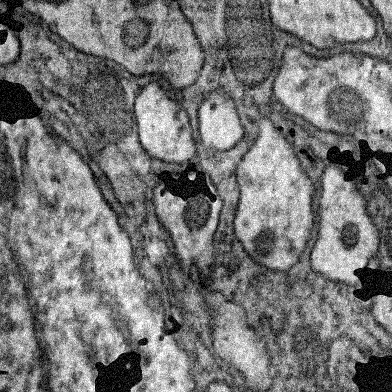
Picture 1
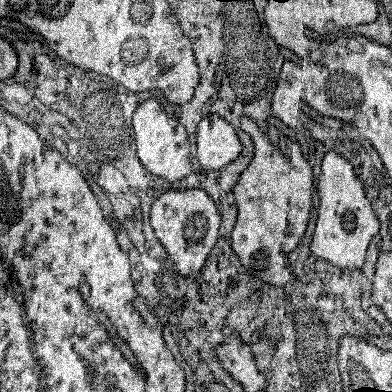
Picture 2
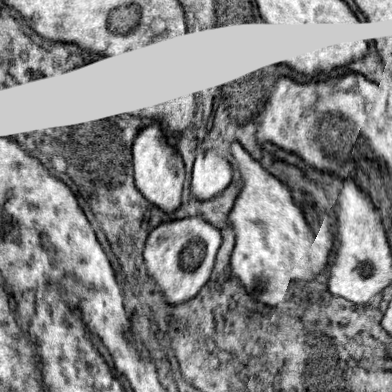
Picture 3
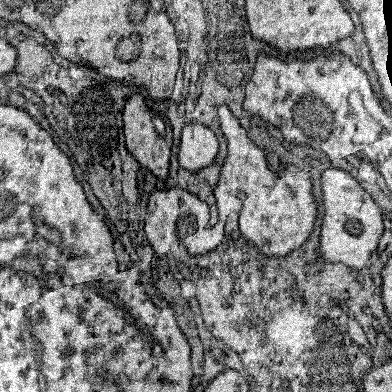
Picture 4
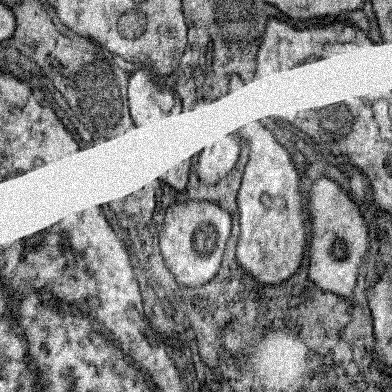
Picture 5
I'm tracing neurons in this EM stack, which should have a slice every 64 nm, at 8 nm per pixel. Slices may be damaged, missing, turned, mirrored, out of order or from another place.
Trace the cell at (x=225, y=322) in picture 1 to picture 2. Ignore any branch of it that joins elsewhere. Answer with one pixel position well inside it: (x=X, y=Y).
(x=235, y=359)

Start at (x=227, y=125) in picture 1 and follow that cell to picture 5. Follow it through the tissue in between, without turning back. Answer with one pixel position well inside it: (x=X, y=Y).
(x=219, y=156)

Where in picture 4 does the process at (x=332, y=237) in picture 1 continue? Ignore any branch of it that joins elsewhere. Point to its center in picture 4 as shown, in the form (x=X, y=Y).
(x=352, y=229)

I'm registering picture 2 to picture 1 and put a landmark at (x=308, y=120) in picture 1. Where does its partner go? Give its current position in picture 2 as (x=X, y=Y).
(x=310, y=104)

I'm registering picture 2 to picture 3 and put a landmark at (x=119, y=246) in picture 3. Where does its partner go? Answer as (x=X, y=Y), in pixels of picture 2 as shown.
(x=125, y=218)

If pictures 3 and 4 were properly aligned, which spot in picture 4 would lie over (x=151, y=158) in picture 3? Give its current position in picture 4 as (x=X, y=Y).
(x=139, y=122)

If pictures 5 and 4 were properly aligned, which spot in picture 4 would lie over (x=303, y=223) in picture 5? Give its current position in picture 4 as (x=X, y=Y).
(x=310, y=204)

